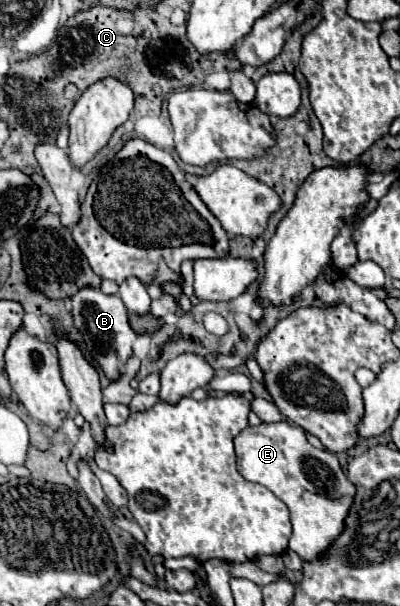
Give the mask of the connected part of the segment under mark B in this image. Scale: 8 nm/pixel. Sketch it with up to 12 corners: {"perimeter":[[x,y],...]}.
{"perimeter":[[83,287],[71,301],[81,347],[111,381],[137,333],[119,295]]}

